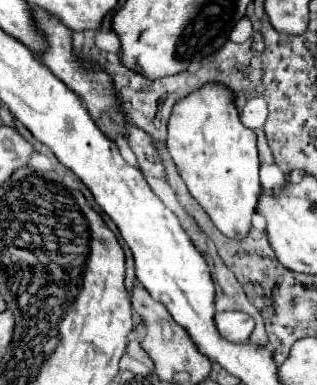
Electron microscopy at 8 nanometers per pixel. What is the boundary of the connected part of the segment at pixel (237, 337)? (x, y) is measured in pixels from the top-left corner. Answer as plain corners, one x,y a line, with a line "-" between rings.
218,312
216,314
218,332
230,342
246,342
254,330
254,318
244,312

